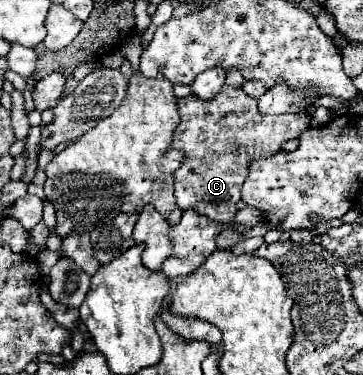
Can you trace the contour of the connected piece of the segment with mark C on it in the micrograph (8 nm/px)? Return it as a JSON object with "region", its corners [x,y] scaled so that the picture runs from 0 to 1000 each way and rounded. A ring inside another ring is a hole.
{"region":[[[617,224],[590,267],[545,267],[512,256],[490,267],[496,331],[479,347],[474,395],[501,400],[512,427],[485,459],[485,539],[501,560],[545,560],[595,592],[639,597],[661,507],[683,475],[683,443],[700,427],[760,411],[799,368],[821,368],[854,341],[848,304],[771,304],[722,309],[705,267],[678,256],[667,235]]]}

